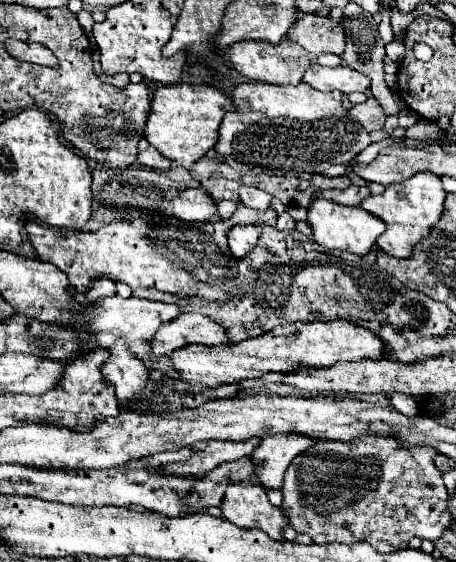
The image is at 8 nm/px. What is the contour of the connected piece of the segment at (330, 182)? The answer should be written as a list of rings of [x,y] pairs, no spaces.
[[[314,173],[310,177],[310,183],[316,189],[346,189],[350,185],[350,179],[346,175],[342,175],[342,177],[326,177],[326,175]]]

